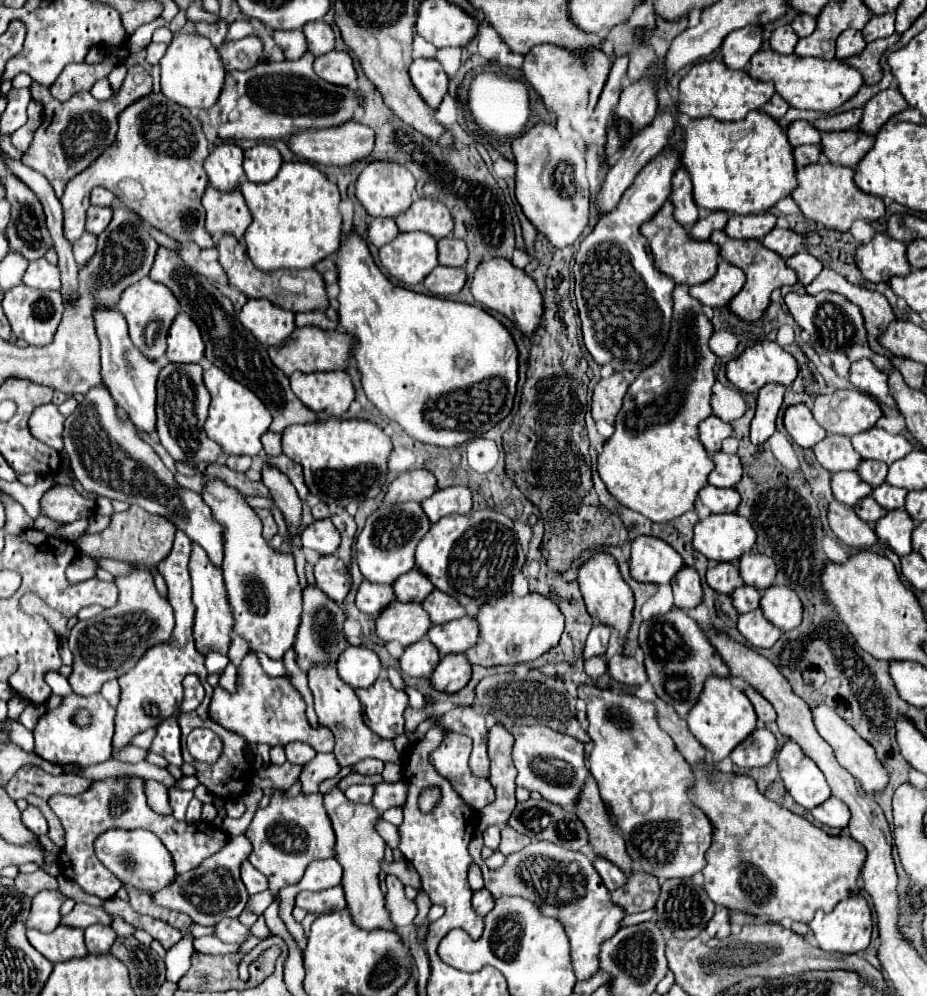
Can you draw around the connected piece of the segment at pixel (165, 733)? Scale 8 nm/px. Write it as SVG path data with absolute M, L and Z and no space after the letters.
M177 716L167 718L163 724L159 724L157 736L151 744L151 752L161 754L167 758L169 764L183 766L183 756L181 756L181 730L177 724Z

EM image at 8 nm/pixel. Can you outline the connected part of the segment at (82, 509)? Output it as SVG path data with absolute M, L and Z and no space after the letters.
M55 486L41 498L41 514L63 524L75 522L79 518L91 518L93 512L95 502L83 498L73 486Z

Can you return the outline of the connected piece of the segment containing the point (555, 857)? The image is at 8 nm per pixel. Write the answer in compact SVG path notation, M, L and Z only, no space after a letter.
M531 842L523 850L509 854L505 864L497 870L489 870L481 860L477 860L477 864L483 870L485 888L495 898L519 896L531 900L535 906L539 904L543 916L563 924L577 980L587 980L597 972L599 946L619 930L619 922L625 914L611 902L609 890L603 886L591 860L583 852L565 850L553 842Z

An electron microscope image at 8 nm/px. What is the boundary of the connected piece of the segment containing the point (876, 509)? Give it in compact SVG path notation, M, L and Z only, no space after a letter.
M865 496L865 498L861 498L859 500L859 504L855 504L855 514L863 520L863 522L867 522L867 524L875 524L887 510L883 510L871 496Z

